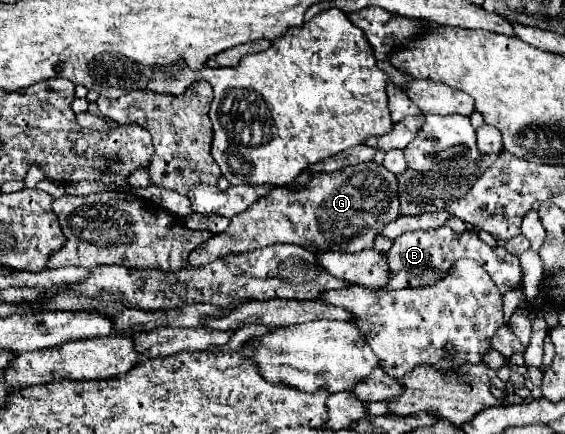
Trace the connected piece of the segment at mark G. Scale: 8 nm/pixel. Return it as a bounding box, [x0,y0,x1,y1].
[188,162,398,266]

